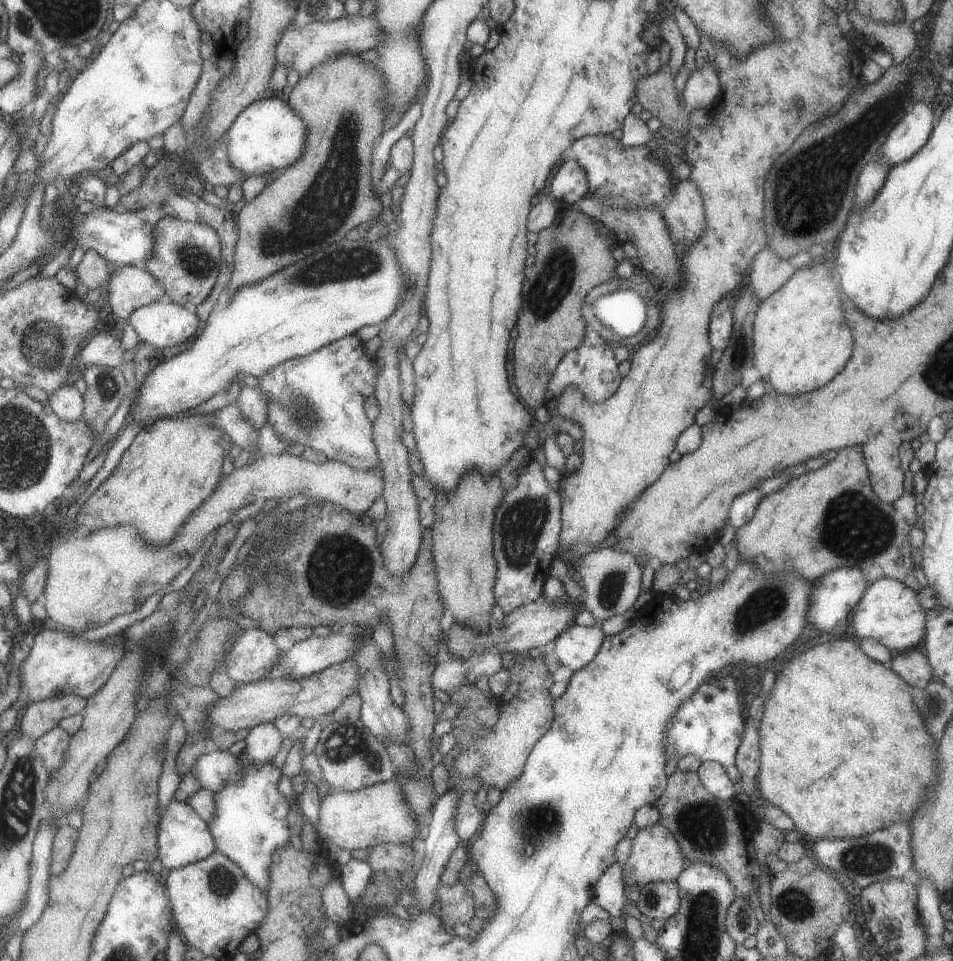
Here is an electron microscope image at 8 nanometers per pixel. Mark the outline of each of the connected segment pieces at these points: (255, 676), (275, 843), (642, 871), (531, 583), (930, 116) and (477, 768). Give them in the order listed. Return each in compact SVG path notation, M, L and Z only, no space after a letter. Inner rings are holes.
M247 626L248 630L242 630L230 652L226 654L226 671L240 683L252 684L253 682L262 682L272 677L272 670L274 666L280 662L284 651L278 649L276 640L274 640L274 633L268 632L259 627Z
M273 762L256 764L250 770L246 766L242 772L250 774L246 774L240 782L232 782L226 786L226 790L216 794L218 818L210 824L210 828L216 836L218 849L233 858L258 888L270 894L276 850L292 840L292 826L288 816L290 810L294 810L294 803L288 802L288 798L282 794L280 780L285 775Z
M656 823L640 829L632 842L630 858L624 862L624 888L628 903L637 904L640 900L642 888L646 884L658 881L676 881L678 876L690 866L674 834L662 824Z
M534 459L528 472L520 476L520 484L508 492L500 506L495 526L496 558L500 568L497 599L506 614L545 598L552 564L561 550L564 505L561 492L544 474L544 464Z
M930 102L915 103L890 130L884 148L880 150L880 162L893 167L912 158L928 142L934 130L934 115Z
M530 657L516 663L510 670L513 676L511 685L499 698L501 717L498 726L486 738L474 739L468 750L455 759L453 769L457 769L462 778L482 778L486 787L491 785L503 792L522 778L534 748L553 729L554 721L557 720L557 699L552 692L557 681L548 666L548 660L543 657L532 660Z

